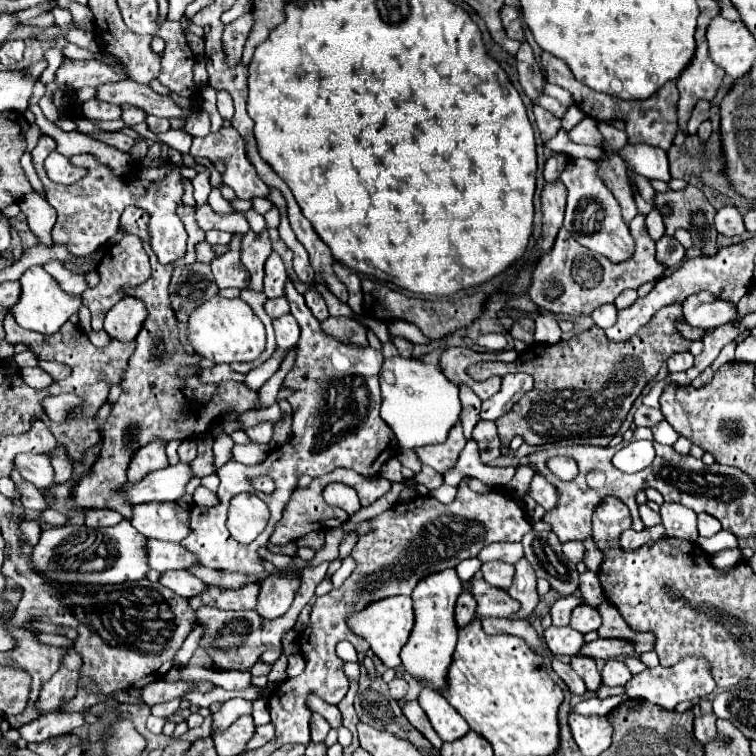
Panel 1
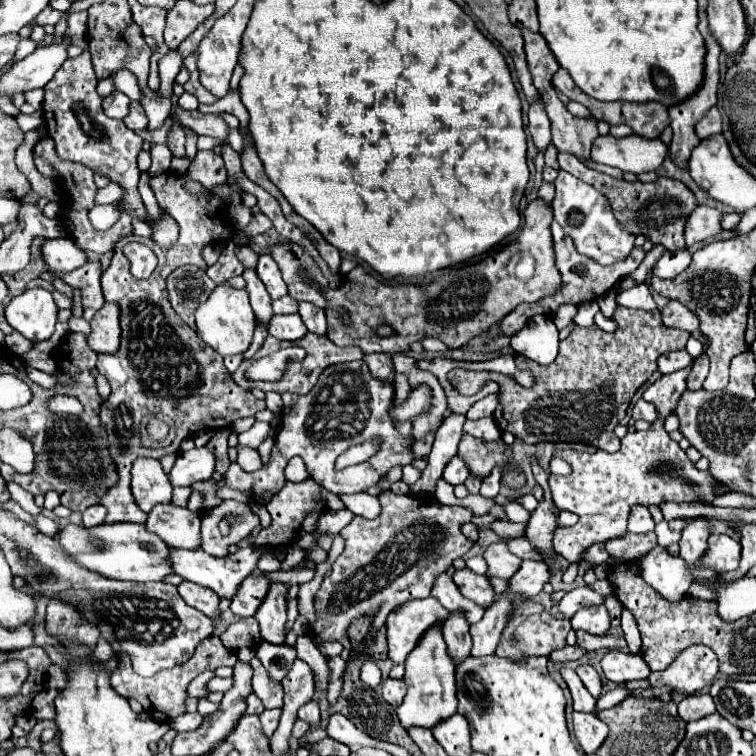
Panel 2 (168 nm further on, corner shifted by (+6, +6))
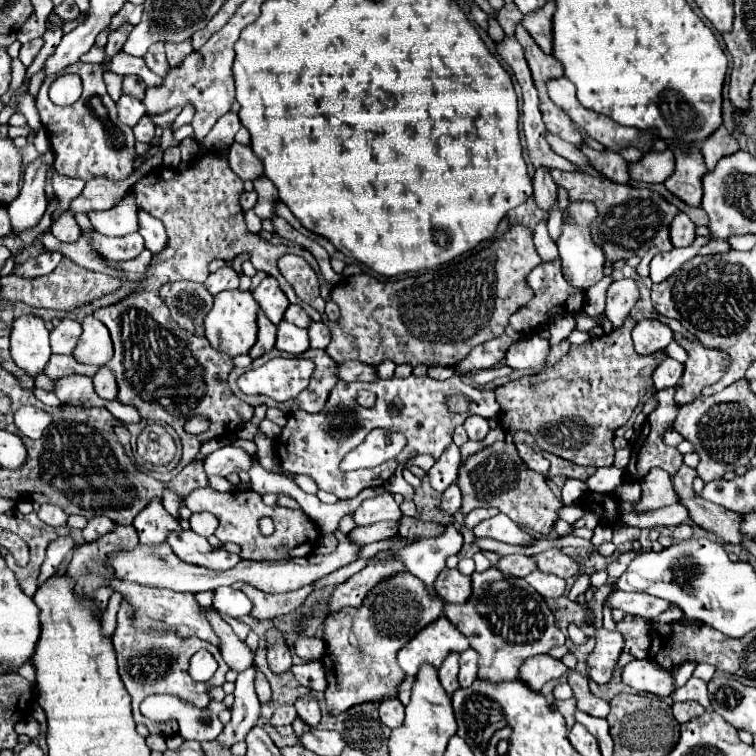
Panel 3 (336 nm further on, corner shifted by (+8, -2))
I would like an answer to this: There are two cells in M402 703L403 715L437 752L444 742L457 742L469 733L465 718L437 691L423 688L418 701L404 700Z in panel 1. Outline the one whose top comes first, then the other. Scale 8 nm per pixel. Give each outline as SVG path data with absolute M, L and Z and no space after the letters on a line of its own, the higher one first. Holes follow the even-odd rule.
M423 688L418 696L418 702L425 710L436 735L439 735L443 742L457 742L468 735L470 727L467 721L447 702L443 694Z
M404 700L402 703L404 704L402 707L403 715L409 720L409 723L411 723L425 739L431 742L431 745L433 745L437 752L440 752L444 742L439 738L439 735L436 735L435 729L431 726L431 722L425 710L420 707L419 702L417 700L411 702Z

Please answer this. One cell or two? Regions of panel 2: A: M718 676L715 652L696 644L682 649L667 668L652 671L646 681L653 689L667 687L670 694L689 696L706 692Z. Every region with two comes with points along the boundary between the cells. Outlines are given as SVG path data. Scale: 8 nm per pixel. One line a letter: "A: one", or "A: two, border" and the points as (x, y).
A: one

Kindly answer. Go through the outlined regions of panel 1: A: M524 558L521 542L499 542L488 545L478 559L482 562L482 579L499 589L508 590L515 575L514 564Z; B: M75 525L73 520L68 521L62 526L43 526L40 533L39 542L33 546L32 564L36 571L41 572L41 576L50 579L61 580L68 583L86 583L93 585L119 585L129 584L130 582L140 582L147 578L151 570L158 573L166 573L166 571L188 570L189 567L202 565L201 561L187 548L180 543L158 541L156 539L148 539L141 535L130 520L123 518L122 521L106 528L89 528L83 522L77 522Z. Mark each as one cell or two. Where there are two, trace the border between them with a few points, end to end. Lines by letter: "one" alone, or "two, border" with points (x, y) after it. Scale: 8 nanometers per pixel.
A: two, border (482, 562), (500, 559), (513, 564)
B: two, border (148, 540), (147, 561), (150, 568)

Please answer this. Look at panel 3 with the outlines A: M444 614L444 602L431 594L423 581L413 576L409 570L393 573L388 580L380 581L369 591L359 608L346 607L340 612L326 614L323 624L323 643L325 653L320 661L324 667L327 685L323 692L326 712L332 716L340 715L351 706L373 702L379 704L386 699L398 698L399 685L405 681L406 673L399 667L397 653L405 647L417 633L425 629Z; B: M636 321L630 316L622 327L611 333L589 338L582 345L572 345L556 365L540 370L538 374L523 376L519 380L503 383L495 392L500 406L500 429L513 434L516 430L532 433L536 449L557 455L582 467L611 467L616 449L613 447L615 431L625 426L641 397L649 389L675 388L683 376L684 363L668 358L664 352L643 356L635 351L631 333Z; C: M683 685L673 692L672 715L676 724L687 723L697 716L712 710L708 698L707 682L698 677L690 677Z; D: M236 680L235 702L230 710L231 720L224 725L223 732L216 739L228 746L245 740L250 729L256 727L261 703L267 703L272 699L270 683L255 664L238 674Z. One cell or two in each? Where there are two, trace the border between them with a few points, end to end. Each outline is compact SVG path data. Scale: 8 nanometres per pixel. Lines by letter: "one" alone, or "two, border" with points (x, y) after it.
A: one
B: two, border (666, 356), (652, 373), (651, 378), (654, 386)
C: two, border (672, 702), (687, 699), (694, 700), (706, 711)
D: two, border (256, 667), (253, 686), (260, 703)

